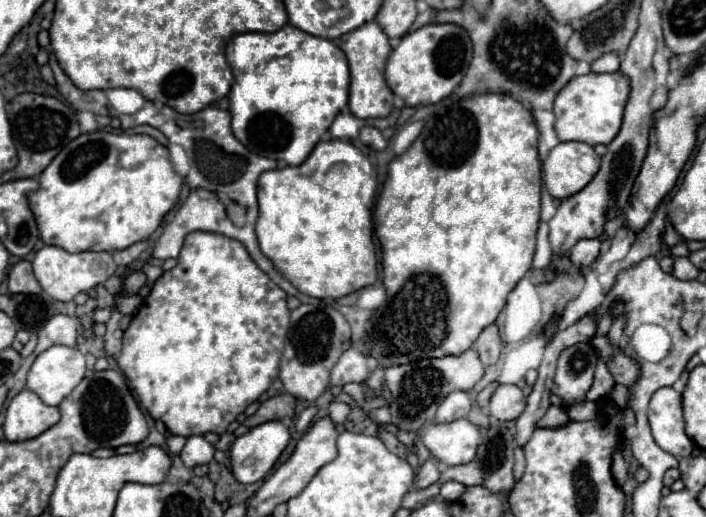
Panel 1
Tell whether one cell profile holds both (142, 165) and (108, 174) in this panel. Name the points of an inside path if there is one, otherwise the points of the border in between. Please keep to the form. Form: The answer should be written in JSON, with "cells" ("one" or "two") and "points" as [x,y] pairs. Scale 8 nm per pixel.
{"cells":"one","points":[[142,173]]}

